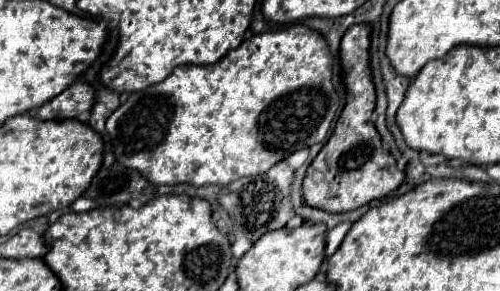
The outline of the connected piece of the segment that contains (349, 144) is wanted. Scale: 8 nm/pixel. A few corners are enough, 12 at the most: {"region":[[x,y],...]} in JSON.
{"region":[[371,26],[341,40],[347,104],[303,180],[309,206],[355,210],[405,172],[373,124]]}

